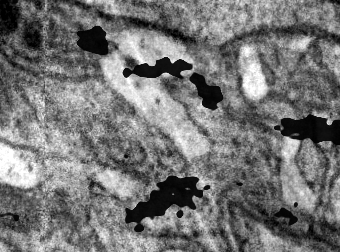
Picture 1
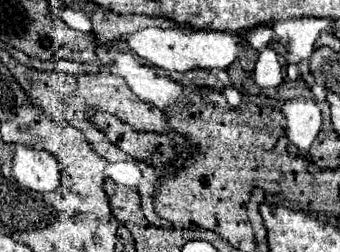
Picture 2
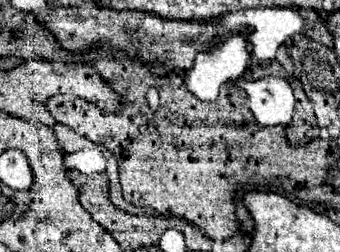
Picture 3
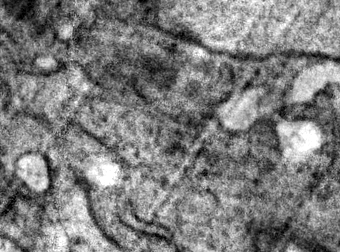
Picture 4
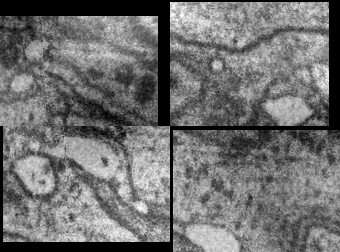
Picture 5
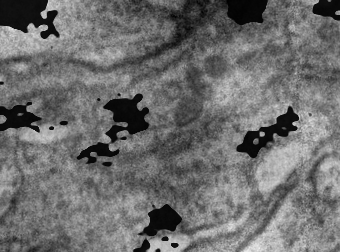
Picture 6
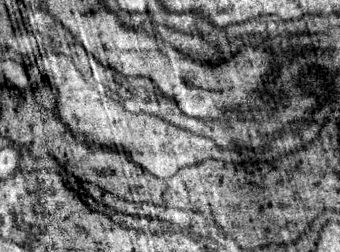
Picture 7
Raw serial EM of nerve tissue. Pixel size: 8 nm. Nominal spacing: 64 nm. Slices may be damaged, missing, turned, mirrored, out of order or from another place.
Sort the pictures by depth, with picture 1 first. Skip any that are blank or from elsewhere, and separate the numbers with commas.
1, 2, 3, 4, 5, 6, 7

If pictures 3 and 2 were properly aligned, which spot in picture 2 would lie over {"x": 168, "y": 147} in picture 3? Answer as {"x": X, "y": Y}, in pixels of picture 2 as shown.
{"x": 193, "y": 157}

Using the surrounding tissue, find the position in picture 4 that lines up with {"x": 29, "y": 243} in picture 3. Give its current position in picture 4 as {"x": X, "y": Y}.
{"x": 36, "y": 245}

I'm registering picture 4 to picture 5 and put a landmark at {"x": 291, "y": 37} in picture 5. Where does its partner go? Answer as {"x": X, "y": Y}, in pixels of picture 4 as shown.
{"x": 317, "y": 62}

